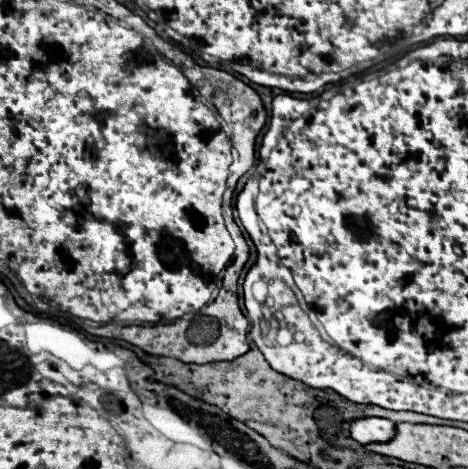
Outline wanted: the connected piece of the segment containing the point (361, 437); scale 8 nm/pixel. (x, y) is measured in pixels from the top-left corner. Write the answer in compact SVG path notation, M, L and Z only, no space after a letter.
M361 418L353 420L351 424L351 438L355 438L359 444L369 444L369 442L387 442L395 434L395 424L385 418Z

